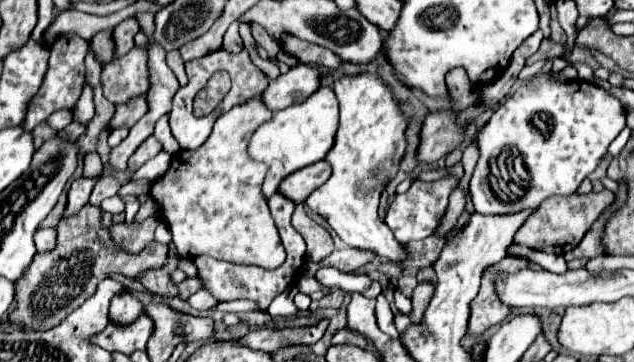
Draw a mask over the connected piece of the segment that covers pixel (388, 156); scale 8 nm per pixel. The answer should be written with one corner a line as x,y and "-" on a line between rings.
363,73
357,77
343,75
333,85
339,101
339,129
335,143
325,161
331,163
331,177
307,197
307,207
325,217
331,229
349,245
373,249
375,253
399,261
405,257
403,243
399,243
391,229
379,219
377,205
383,187
395,177
399,161
405,153
407,117
401,113
399,101
379,75

